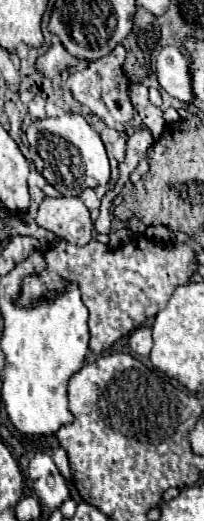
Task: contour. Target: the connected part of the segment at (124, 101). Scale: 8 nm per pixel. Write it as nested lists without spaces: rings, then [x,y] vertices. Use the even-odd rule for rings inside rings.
[[[118,44],[110,54],[98,58],[98,62],[92,62],[84,70],[76,70],[66,80],[66,84],[72,90],[74,98],[80,104],[86,104],[92,110],[92,114],[96,114],[100,120],[104,120],[110,128],[116,128],[116,130],[122,130],[124,124],[134,114],[130,98],[128,98],[128,80],[126,80],[126,76],[122,72],[124,56],[126,56],[126,52],[124,52],[122,44]]]

